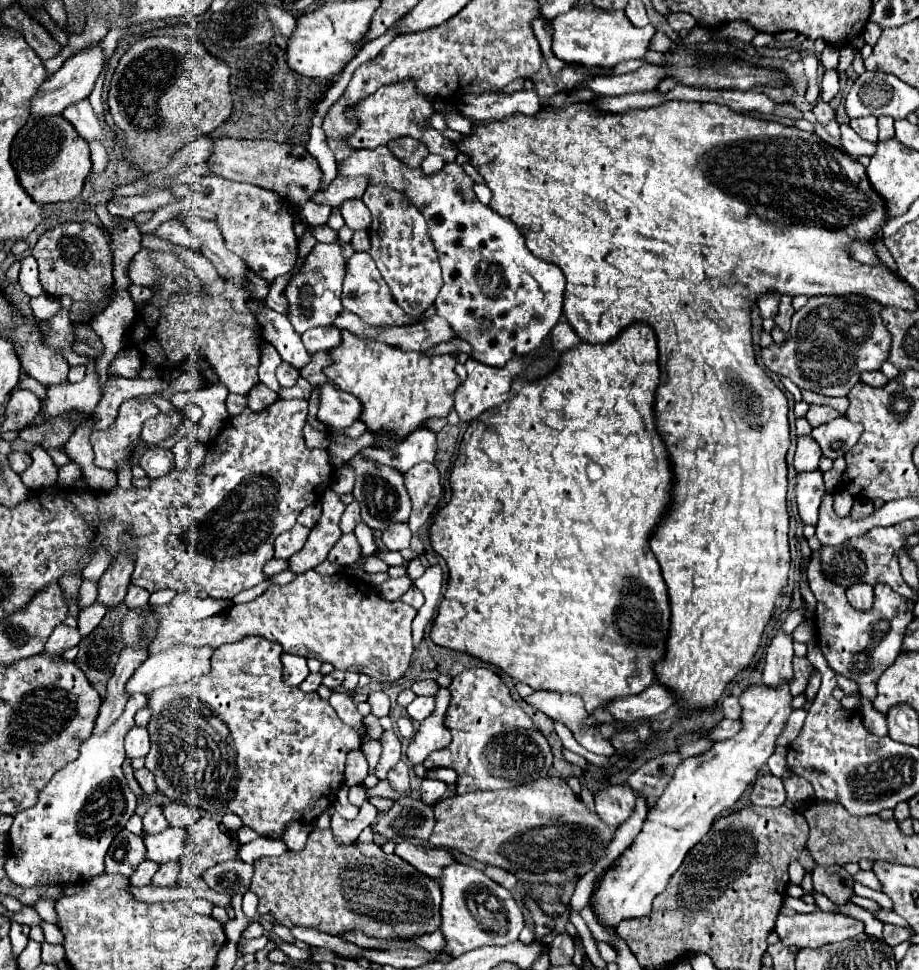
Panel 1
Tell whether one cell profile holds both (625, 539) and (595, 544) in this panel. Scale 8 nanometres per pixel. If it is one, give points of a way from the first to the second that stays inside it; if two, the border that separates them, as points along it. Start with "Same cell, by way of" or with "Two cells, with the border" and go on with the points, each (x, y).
Same cell, by way of (603, 535)

